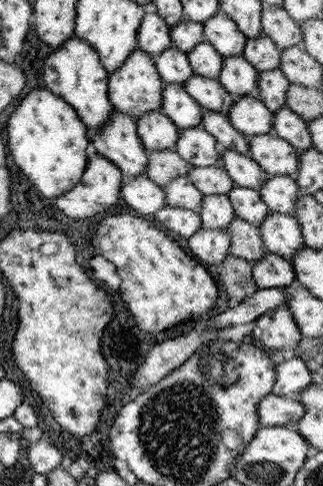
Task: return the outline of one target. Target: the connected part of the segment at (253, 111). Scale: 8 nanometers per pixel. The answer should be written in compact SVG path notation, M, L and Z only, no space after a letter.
M234 96L226 116L232 127L247 138L272 133L272 113L257 97Z

